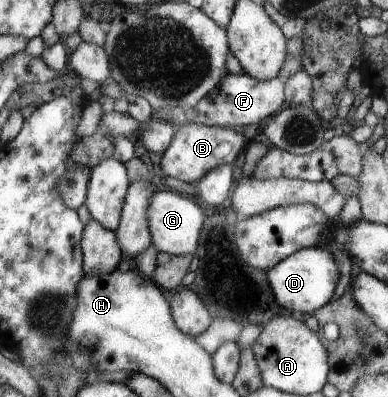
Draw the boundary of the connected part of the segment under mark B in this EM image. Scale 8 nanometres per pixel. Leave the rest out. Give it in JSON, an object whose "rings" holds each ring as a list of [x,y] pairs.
{"rings":[[[184,124],[177,129],[168,149],[161,155],[161,170],[166,177],[171,176],[171,178],[191,184],[201,180],[205,173],[211,172],[219,165],[231,164],[229,154],[233,152],[233,156],[237,156],[241,150],[239,146],[245,146],[245,138],[233,127]]]}

